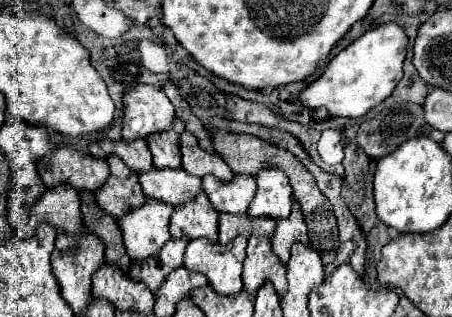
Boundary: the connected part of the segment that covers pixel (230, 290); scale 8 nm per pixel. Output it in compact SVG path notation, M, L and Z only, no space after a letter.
M245 238L231 246L221 246L203 240L189 242L185 250L185 268L189 272L201 272L207 276L209 286L221 296L239 296L241 292L241 270L245 260Z

